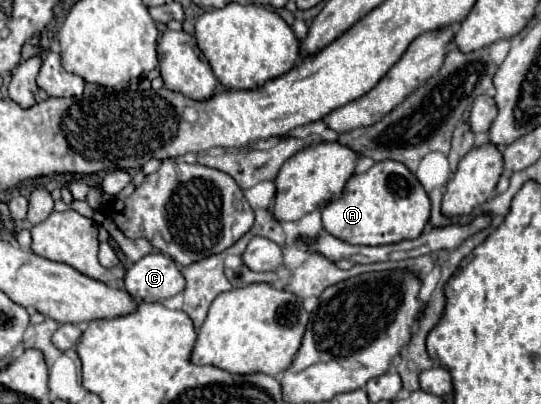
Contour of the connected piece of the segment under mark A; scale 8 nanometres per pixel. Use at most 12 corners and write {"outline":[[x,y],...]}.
{"outline":[[394,160],[352,176],[322,210],[328,234],[418,238],[430,198]]}

